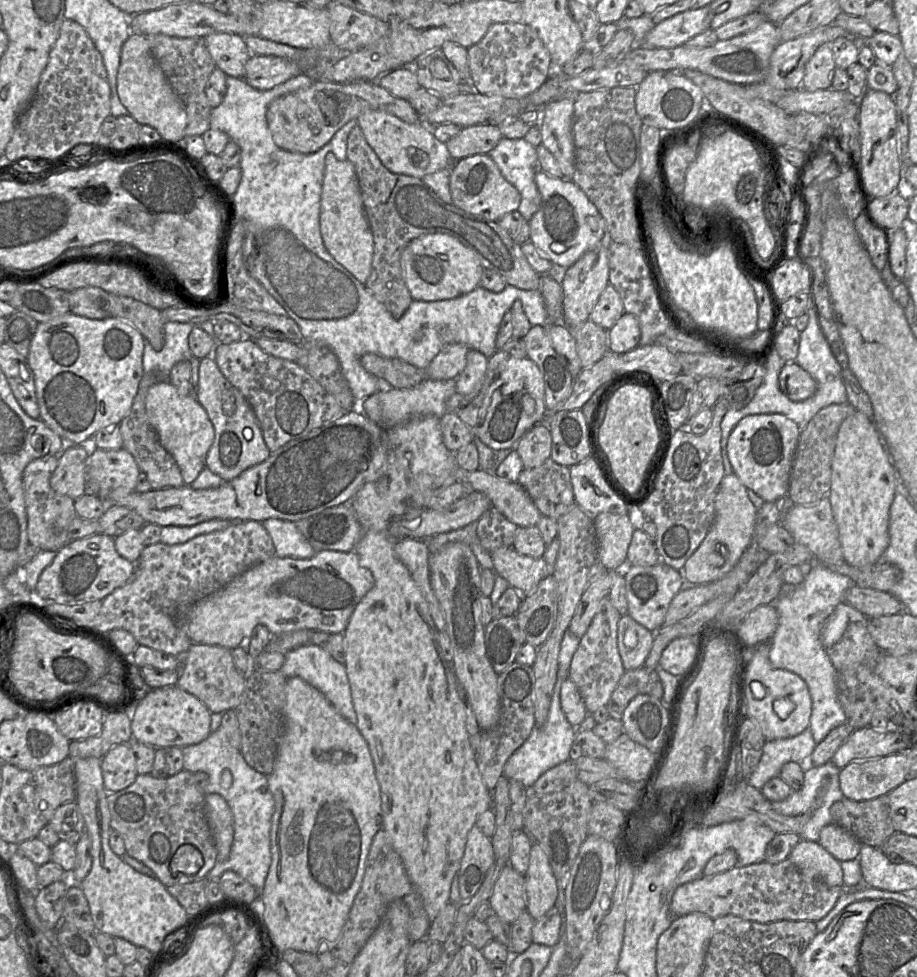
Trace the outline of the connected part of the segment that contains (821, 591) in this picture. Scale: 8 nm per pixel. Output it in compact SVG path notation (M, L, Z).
M815 563L810 573L794 593L778 597L769 603L778 612L778 627L770 639L769 660L773 667L791 671L807 684L812 700L809 728L816 744L831 730L847 722L845 711L837 696L837 671L822 643L822 630L835 608L844 601L846 591L854 585L847 576L835 573Z

